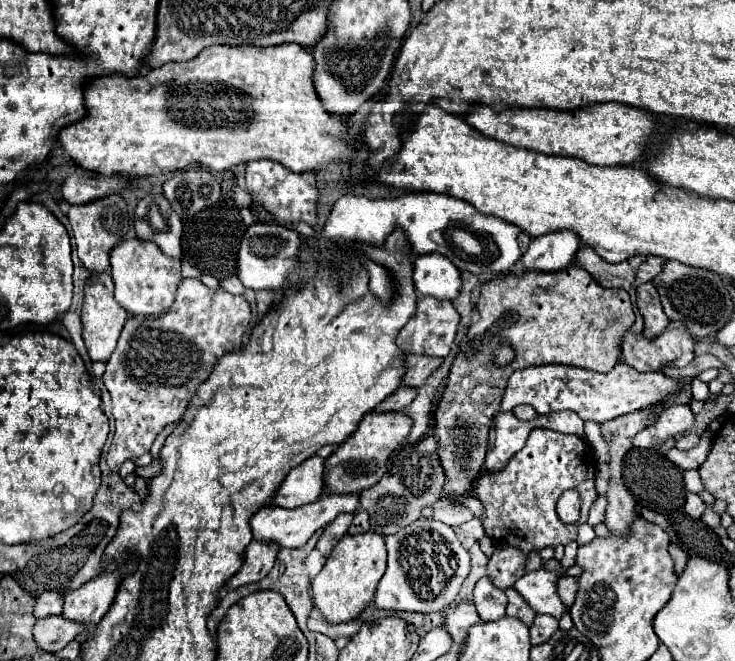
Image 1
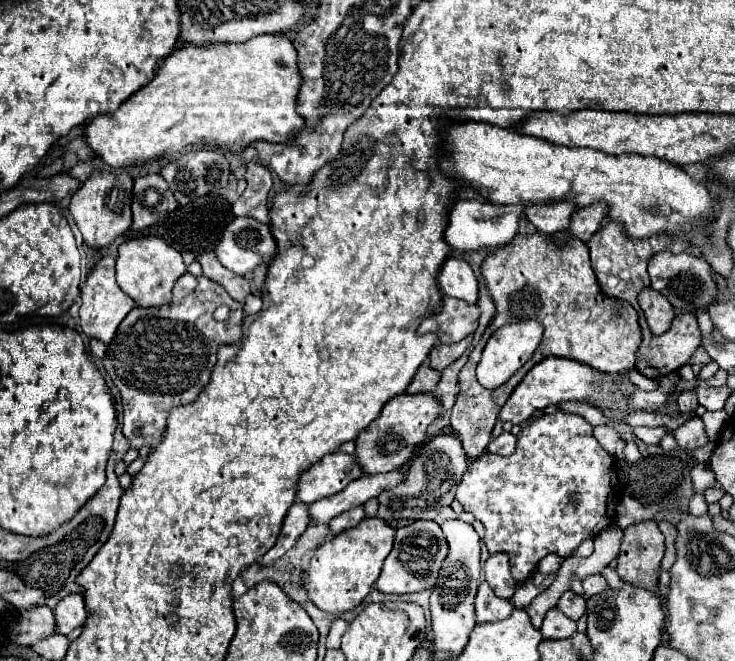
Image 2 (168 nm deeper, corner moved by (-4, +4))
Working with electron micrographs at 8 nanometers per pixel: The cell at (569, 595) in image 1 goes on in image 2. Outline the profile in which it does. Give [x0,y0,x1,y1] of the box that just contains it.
[581,574,607,598]

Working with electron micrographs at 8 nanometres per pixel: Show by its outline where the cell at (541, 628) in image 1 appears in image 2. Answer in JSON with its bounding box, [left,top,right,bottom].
[541,608,577,640]

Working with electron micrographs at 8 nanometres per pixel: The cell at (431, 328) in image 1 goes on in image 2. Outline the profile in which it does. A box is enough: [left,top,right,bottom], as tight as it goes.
[417,296,479,344]

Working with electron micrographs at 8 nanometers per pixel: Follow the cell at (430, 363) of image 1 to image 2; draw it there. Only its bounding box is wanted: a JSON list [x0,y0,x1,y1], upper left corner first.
[427,338,471,370]

